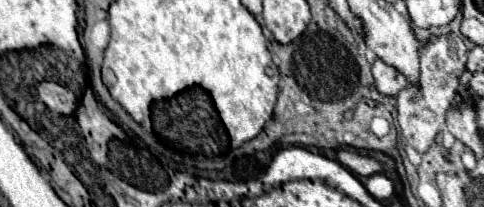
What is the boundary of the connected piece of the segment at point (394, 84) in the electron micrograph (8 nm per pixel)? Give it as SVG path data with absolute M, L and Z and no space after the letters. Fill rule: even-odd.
M376 58L376 62L372 64L372 74L376 90L384 96L394 98L400 90L408 88L408 80L400 72L396 72L396 68L388 68L388 64L384 64L380 58Z

